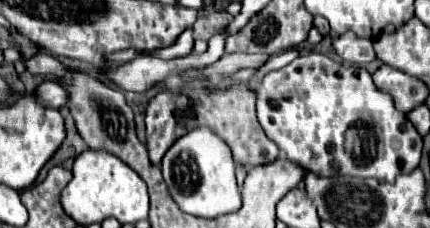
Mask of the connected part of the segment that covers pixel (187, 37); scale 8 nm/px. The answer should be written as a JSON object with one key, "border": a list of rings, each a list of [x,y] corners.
{"border":[[[187,28],[171,48],[161,48],[159,52],[149,52],[149,56],[159,56],[159,58],[169,60],[169,58],[187,56],[191,50],[193,50],[193,28]]]}

